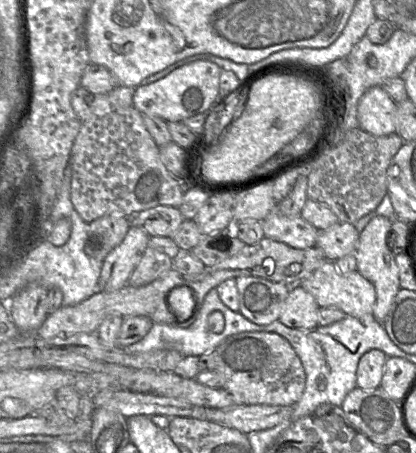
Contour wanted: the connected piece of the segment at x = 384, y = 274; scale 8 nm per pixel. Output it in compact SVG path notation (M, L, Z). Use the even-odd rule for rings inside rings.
M383 216L374 217L359 235L358 248L355 253L357 271L370 281L376 292L376 301L373 308L373 316L376 321L383 324L391 306L398 294L400 287L399 270L394 254L390 249L390 237L392 220Z

